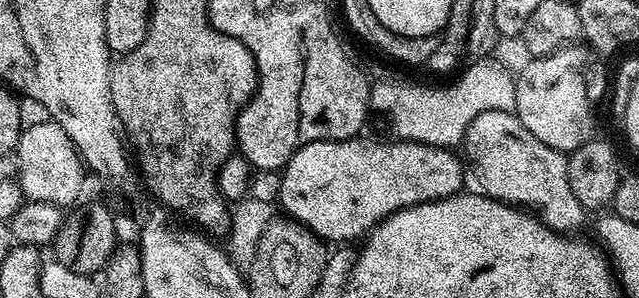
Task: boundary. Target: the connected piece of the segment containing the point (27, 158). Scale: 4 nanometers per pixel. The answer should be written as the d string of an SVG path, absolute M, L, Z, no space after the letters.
M52 121L45 125L22 128L19 133L17 154L19 157L17 182L30 202L52 203L64 209L80 202L79 194L83 191L85 164L79 158L75 142L69 137L69 133L65 133L65 129L61 129L59 122Z

